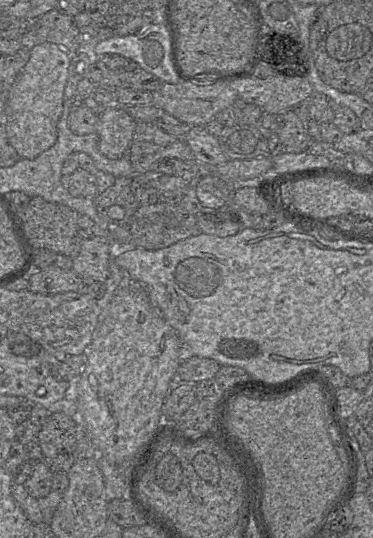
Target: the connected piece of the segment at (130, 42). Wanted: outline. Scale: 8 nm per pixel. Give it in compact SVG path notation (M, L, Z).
M159 21L139 33L99 41L94 45L94 54L98 57L119 54L132 63L138 63L162 84L179 82L170 62L168 33Z

